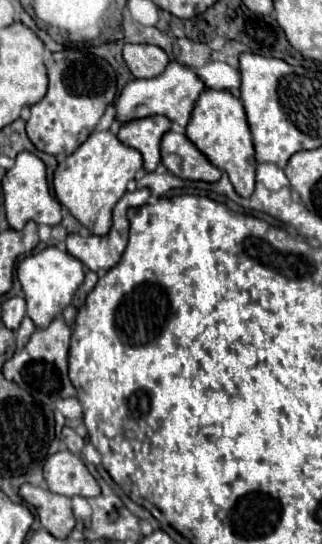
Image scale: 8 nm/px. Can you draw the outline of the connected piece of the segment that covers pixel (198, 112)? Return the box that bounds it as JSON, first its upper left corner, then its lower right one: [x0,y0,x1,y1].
[186,90,256,198]

